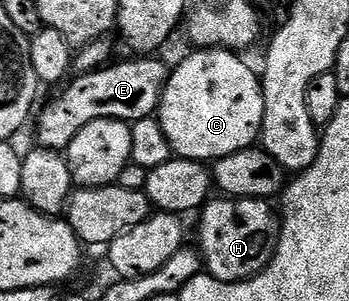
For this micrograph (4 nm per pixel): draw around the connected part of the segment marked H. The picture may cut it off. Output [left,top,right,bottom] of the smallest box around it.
[199,199,281,281]

